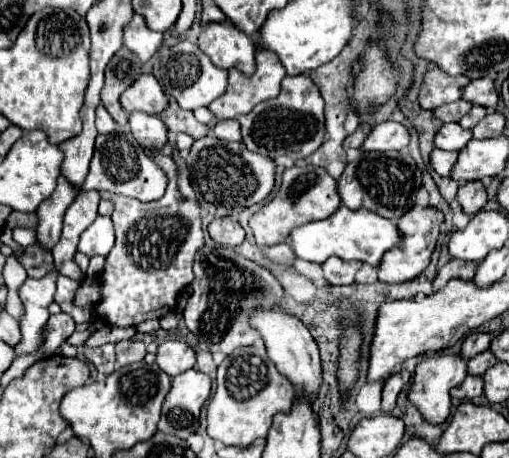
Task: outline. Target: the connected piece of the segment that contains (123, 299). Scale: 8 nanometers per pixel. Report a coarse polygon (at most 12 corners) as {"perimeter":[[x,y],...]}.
{"perimeter":[[177,165],[161,199],[115,203],[95,317],[135,327],[173,309],[203,247]]}

